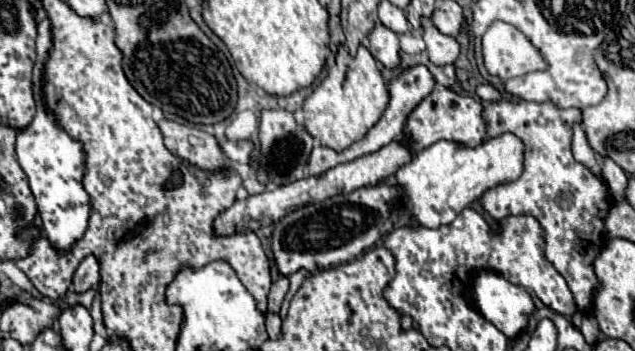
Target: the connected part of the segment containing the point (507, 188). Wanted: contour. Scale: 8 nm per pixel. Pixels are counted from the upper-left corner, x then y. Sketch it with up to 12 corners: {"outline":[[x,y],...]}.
{"outline":[[486,104],[486,138],[526,144],[520,180],[488,190],[494,220],[536,216],[546,258],[588,312],[612,208],[572,158],[582,110]]}

